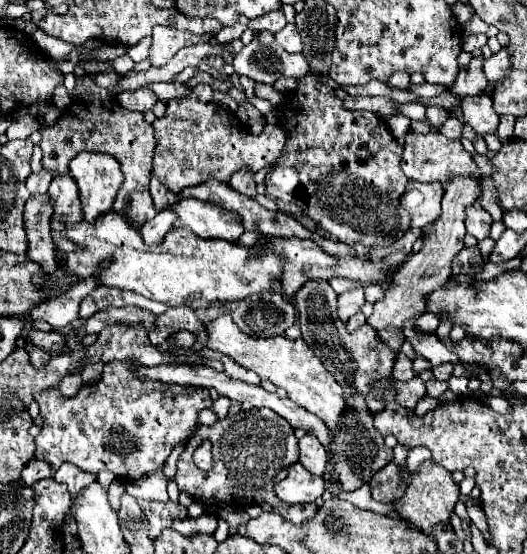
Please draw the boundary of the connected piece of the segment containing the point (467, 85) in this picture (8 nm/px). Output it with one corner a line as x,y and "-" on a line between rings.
478,56
478,58
472,58
468,66
460,68
456,82
450,86
450,92
458,94
458,96
480,94
488,86
488,80
486,80
484,70
482,70
482,62
484,62
484,58

